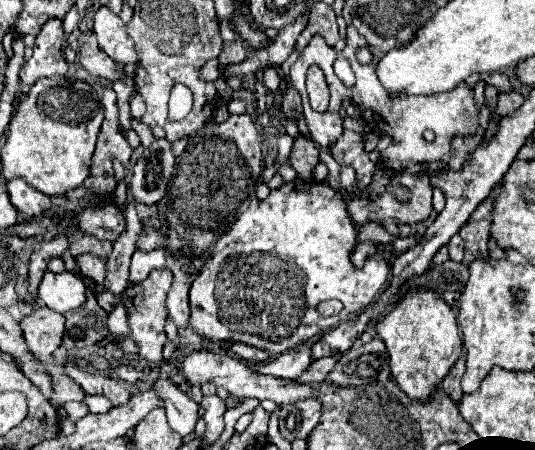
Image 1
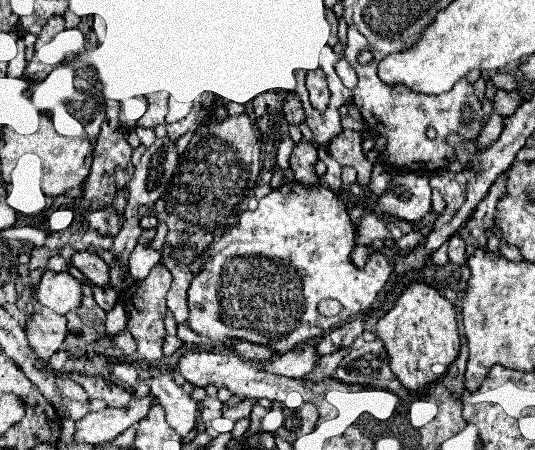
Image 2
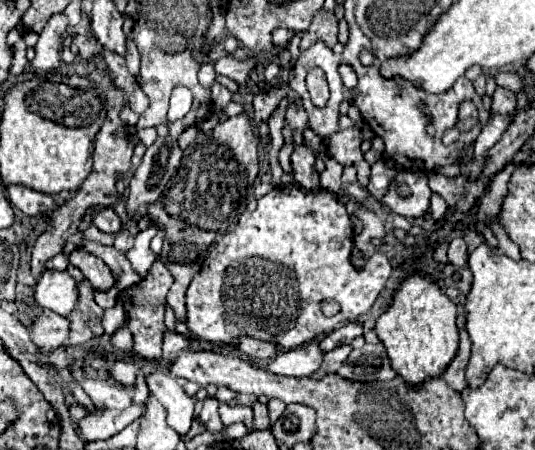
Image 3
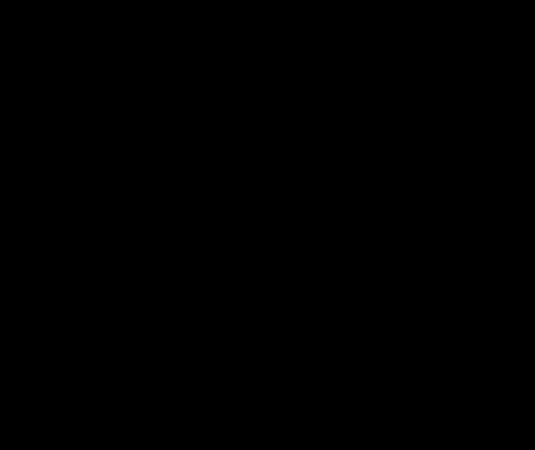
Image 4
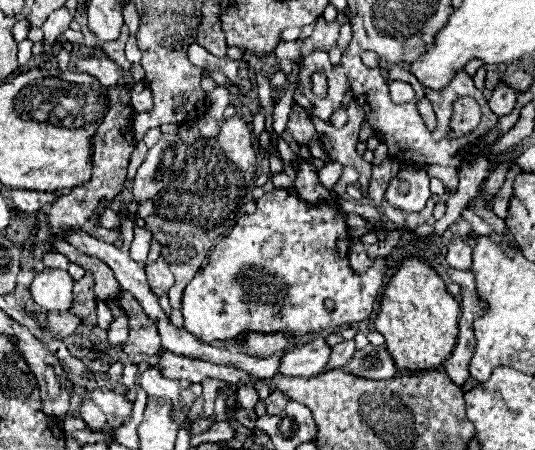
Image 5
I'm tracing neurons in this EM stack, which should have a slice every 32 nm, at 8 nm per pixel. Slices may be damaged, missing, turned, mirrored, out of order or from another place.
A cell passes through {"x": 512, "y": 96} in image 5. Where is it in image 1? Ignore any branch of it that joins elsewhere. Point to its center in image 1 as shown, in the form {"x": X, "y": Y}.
{"x": 510, "y": 102}

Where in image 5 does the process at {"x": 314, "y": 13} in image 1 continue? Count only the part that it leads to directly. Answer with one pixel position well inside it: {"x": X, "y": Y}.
{"x": 325, "y": 36}

